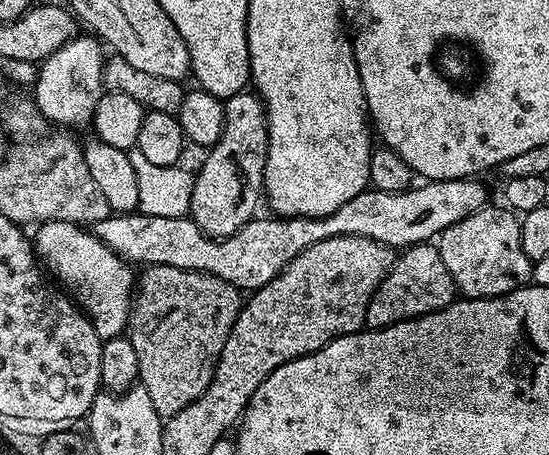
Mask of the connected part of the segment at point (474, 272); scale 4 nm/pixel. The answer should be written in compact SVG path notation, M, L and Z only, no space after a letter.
M487 207L476 211L476 215L468 215L468 219L460 219L460 223L452 223L452 227L438 234L436 244L440 259L444 259L444 267L448 267L448 275L452 275L454 288L463 298L503 297L506 293L531 284L532 262L524 251L521 220L505 207Z

